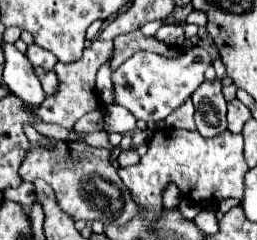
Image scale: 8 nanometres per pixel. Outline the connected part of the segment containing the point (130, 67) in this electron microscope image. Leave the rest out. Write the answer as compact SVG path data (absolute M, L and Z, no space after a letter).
M194 45L190 49L184 49L182 55L176 59L166 59L164 55L150 53L150 51L138 51L128 61L124 61L116 71L112 71L112 83L114 83L114 103L130 109L136 119L142 121L164 121L174 109L178 109L194 89L204 81L204 71L212 63L208 51Z

